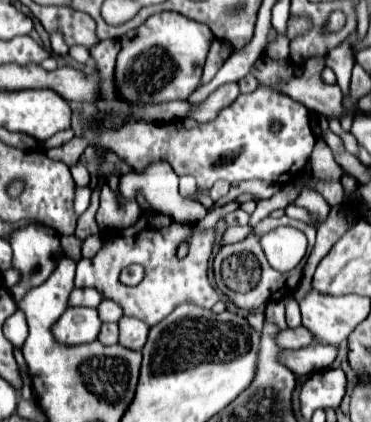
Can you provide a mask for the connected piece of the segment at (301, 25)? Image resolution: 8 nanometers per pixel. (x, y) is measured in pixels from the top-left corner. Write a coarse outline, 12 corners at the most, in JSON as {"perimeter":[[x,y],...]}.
{"perimeter":[[289,19],[287,37],[309,29],[307,19]]}

